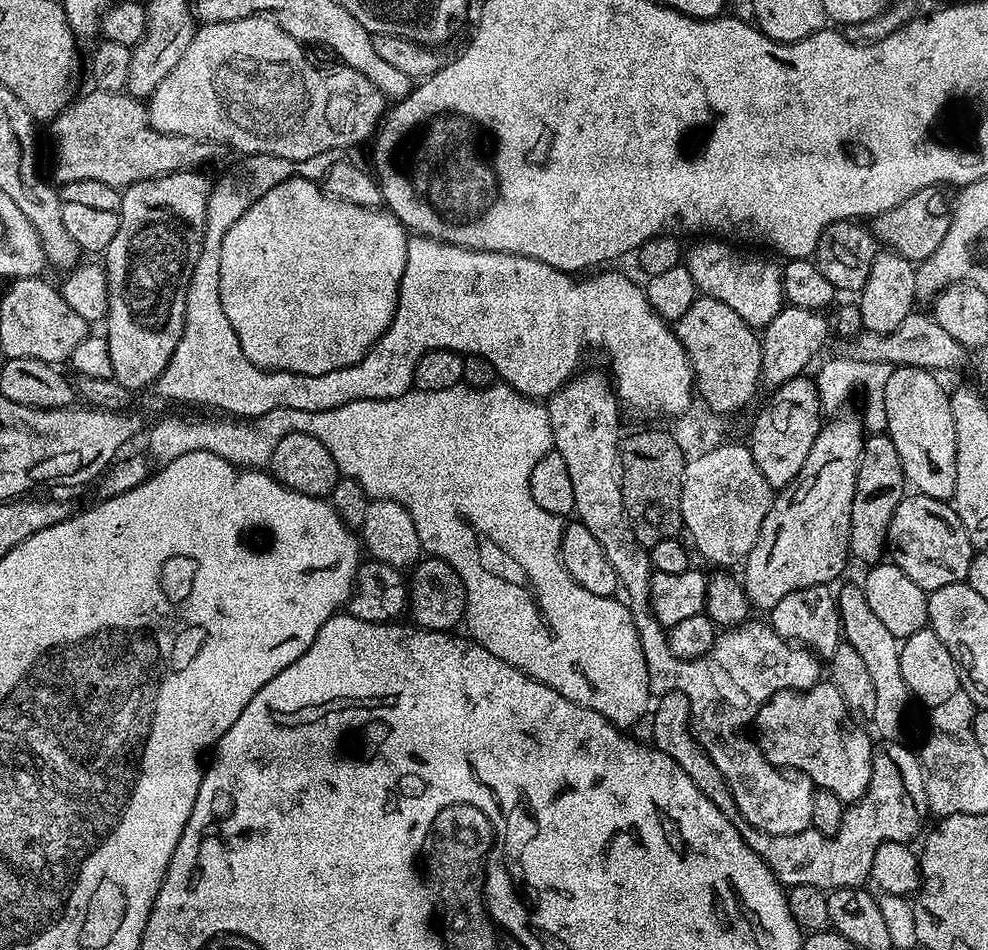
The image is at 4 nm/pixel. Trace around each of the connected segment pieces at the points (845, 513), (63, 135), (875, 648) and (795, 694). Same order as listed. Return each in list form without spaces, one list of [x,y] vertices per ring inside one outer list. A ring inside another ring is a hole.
[[[833,415],[823,425],[800,472],[792,483],[773,495],[770,510],[762,522],[758,542],[742,561],[742,587],[753,609],[771,610],[778,606],[778,602],[782,602],[786,594],[790,594],[790,590],[806,590],[819,584],[831,585],[832,580],[838,579],[843,574],[844,567],[850,564],[850,510],[854,506],[858,466],[864,449],[866,429],[857,417],[855,420],[852,416],[844,415]]]
[[[91,91],[47,125],[48,136],[52,139],[50,176],[57,185],[93,180],[123,190],[139,180],[198,170],[205,167],[204,164],[222,162],[232,154],[223,141],[168,136],[154,130],[148,120],[147,107],[135,96],[124,92]]]
[[[859,583],[848,584],[844,589],[839,589],[836,597],[836,606],[840,611],[840,631],[843,643],[854,646],[864,660],[874,682],[874,702],[876,709],[870,714],[870,720],[876,723],[880,731],[881,741],[899,741],[904,732],[904,715],[908,712],[910,693],[906,686],[906,678],[902,678],[902,662],[900,661],[901,641],[897,640],[886,625],[874,615],[874,610],[864,597],[863,587]]]
[[[821,682],[803,690],[787,688],[775,692],[758,710],[754,729],[760,750],[773,768],[805,772],[817,789],[836,794],[843,802],[855,802],[864,797],[870,786],[874,747],[856,720],[836,687]]]

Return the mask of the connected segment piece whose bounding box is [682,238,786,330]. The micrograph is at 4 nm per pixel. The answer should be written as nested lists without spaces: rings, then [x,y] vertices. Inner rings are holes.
[[[704,238],[701,244],[687,249],[683,257],[683,267],[687,268],[690,278],[694,278],[697,293],[726,302],[754,330],[762,330],[774,319],[781,308],[785,307],[784,291],[780,268],[768,260],[747,256],[739,252],[731,243],[720,238]]]

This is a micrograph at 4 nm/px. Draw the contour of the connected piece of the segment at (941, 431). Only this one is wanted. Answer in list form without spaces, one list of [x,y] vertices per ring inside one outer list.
[[[893,367],[884,387],[886,398],[886,435],[898,449],[898,458],[904,471],[904,479],[917,493],[932,499],[951,501],[956,489],[956,443],[954,442],[954,414],[950,410],[949,393],[925,368]]]

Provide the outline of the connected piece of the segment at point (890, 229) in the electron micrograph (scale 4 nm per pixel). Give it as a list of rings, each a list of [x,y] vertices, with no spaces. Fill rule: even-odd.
[[[939,187],[923,188],[910,198],[898,202],[890,210],[886,210],[881,216],[871,221],[870,231],[877,241],[885,249],[897,252],[899,256],[905,256],[907,260],[919,262],[925,260],[938,250],[942,238],[946,238],[946,230],[952,221],[950,200],[943,196]]]

